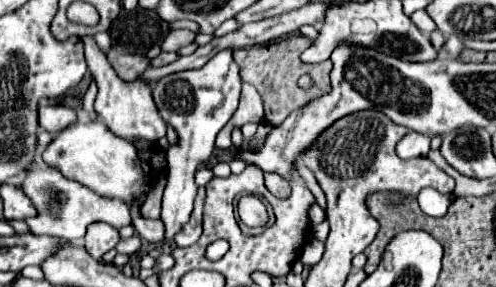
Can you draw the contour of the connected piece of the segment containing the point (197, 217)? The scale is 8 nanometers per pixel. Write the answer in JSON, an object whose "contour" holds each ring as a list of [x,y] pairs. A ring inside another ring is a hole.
{"contour":[[[199,187],[199,193],[195,197],[195,207],[191,213],[191,223],[175,239],[175,243],[179,247],[187,247],[187,245],[193,245],[199,241],[199,237],[203,233],[203,201],[205,201],[205,189]]]}

